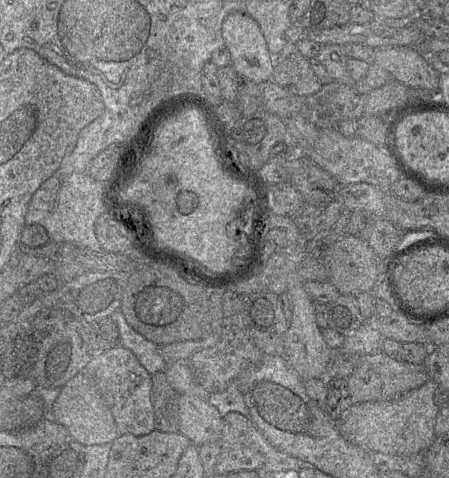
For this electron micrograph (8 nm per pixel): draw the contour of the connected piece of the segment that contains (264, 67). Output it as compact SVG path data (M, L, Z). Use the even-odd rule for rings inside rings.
M240 12L229 14L222 24L222 37L231 56L231 66L239 77L261 86L272 80L275 57L269 52L259 25L250 16Z

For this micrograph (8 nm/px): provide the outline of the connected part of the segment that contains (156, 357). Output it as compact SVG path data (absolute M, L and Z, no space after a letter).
M120 309L109 317L117 324L120 337L119 345L132 351L150 375L165 370L167 364L159 347L136 332L127 323Z

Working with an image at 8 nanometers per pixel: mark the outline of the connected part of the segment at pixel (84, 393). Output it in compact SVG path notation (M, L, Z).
M83 371L61 387L59 396L49 411L49 416L68 430L72 440L84 446L112 443L120 436L113 416L95 383Z

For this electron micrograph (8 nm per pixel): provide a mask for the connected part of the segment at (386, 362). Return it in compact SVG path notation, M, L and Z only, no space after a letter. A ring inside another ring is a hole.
M381 352L374 355L361 355L357 367L346 381L352 404L354 404L367 401L394 400L420 387L429 379L424 364L395 360Z

